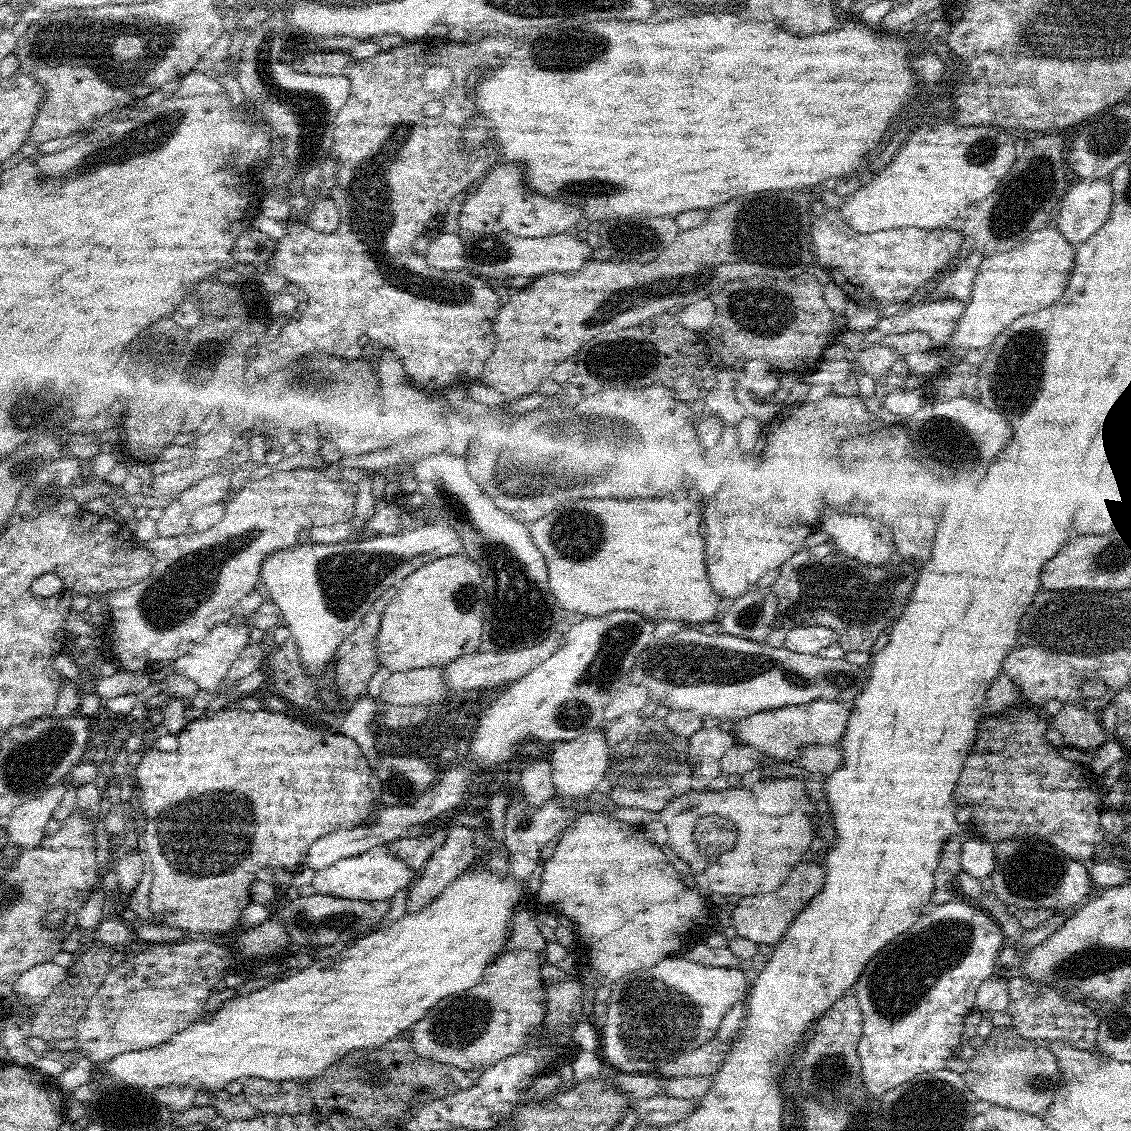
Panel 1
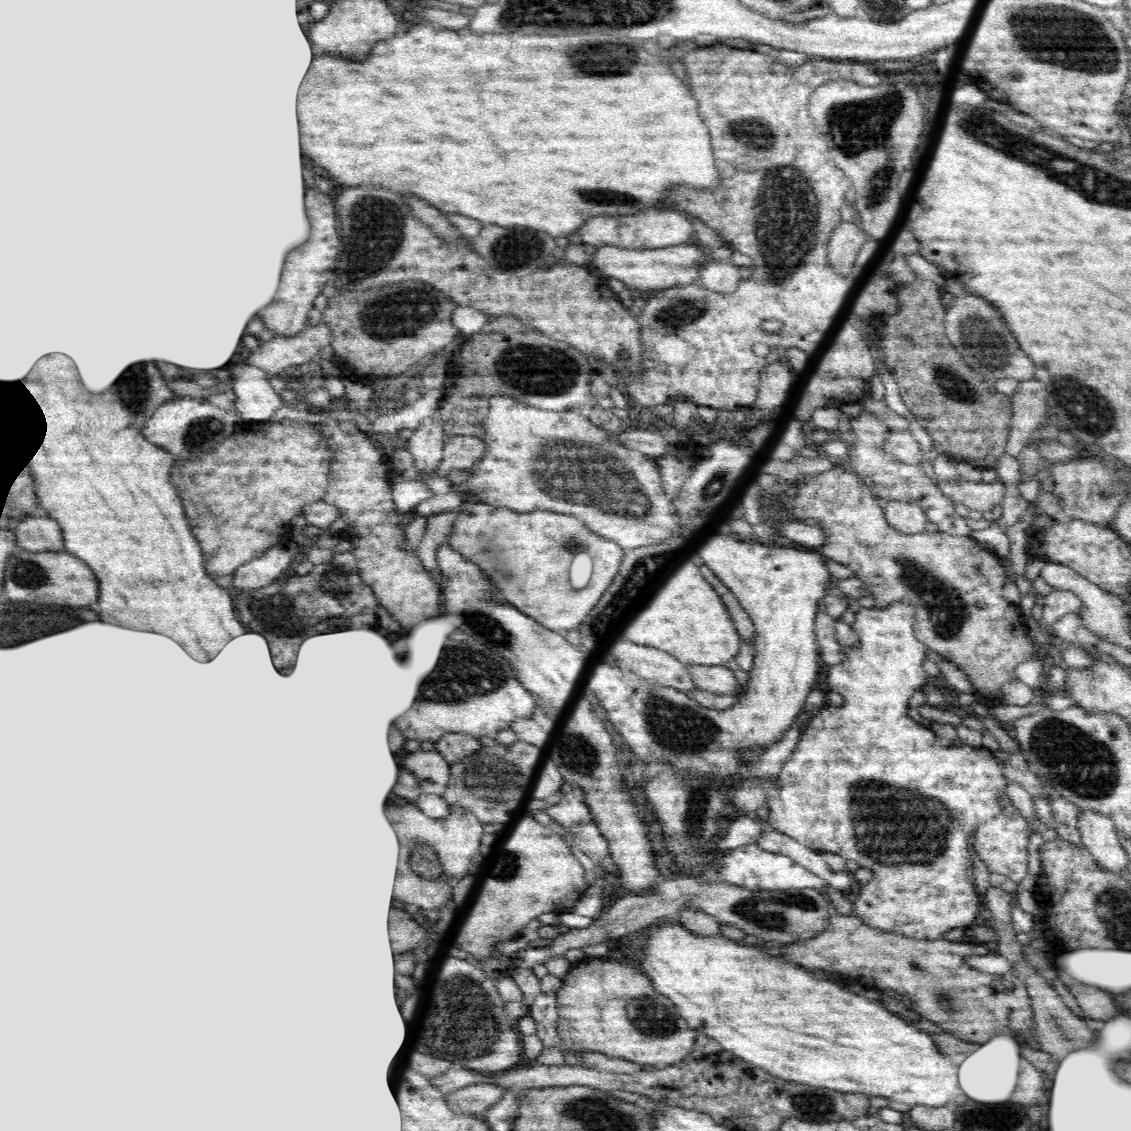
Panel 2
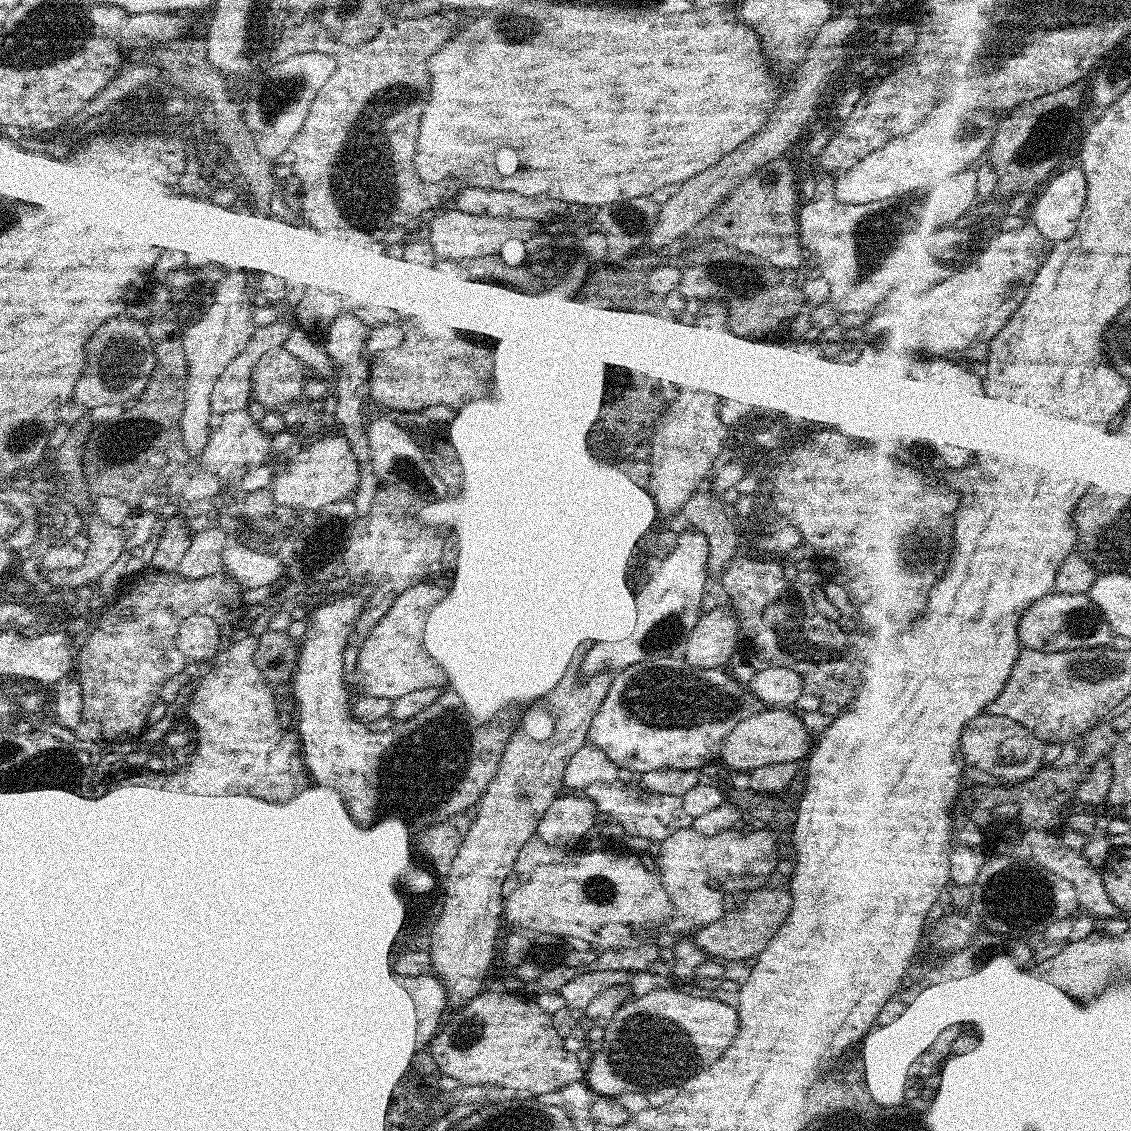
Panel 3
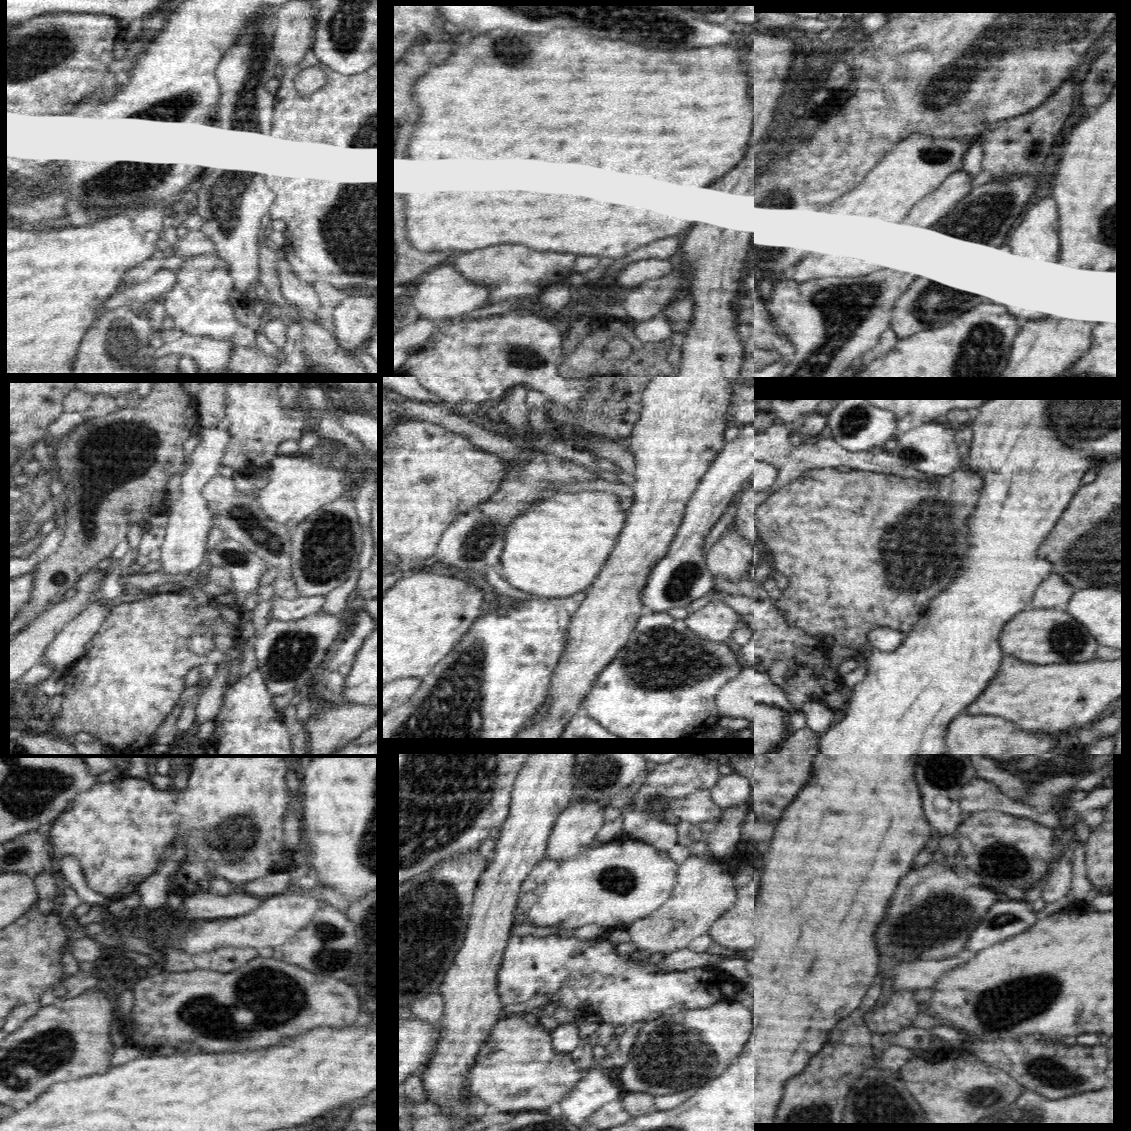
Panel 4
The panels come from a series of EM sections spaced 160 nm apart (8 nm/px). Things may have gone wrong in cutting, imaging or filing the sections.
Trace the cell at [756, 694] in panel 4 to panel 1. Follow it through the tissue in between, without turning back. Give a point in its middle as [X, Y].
[808, 640]

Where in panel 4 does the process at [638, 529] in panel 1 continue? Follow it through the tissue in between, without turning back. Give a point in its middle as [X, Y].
[555, 552]

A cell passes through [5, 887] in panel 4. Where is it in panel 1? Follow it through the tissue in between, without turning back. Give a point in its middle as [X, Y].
[25, 828]

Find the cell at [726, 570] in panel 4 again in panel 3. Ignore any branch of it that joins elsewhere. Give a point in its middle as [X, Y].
[704, 509]

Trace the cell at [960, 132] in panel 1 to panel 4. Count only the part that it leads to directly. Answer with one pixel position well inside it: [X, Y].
[914, 167]

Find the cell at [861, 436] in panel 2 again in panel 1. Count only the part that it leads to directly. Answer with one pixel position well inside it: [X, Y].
[212, 489]

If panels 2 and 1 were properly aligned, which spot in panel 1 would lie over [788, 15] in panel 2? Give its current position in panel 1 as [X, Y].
[364, 9]

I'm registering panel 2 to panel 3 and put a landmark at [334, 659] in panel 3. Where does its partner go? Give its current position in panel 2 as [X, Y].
[773, 632]

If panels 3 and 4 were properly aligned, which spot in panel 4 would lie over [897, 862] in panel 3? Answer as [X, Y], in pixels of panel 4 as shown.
[887, 826]

